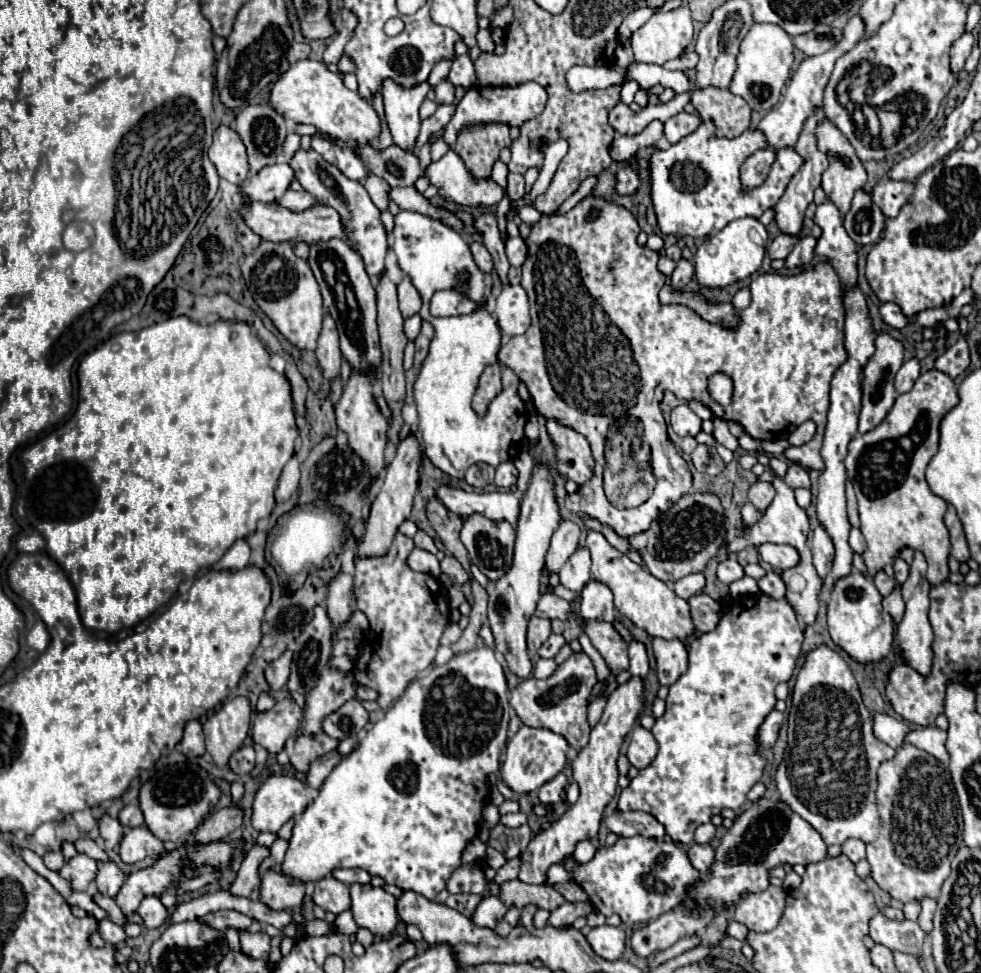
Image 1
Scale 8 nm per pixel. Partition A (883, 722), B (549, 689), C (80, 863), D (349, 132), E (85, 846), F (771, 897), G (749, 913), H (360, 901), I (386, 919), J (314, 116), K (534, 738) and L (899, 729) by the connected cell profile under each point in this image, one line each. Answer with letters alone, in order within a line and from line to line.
A L
B
C
D J
E
F G
H I
K

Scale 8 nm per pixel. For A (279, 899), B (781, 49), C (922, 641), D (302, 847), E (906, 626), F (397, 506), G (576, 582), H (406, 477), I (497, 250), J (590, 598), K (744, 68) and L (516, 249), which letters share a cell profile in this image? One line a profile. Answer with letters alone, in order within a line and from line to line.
A
B K
C E
D
F H
G
I
J
L

